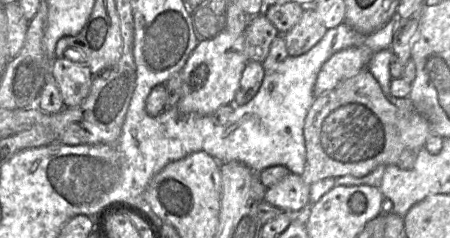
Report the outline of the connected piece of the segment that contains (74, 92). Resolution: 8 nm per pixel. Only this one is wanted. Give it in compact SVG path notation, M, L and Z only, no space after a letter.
M56 58L51 64L51 79L57 84L65 107L75 107L88 96L93 74L86 64Z

